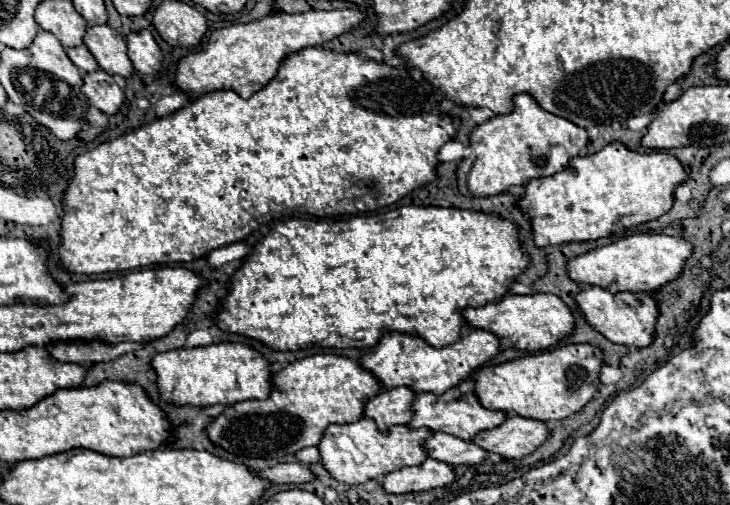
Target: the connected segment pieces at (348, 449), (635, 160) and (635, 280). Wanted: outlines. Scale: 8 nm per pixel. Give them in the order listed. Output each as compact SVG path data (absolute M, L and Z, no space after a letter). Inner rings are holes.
M363 417L347 425L331 425L327 427L319 443L321 463L331 473L331 477L335 477L341 483L347 483L347 485L367 483L391 471L403 469L407 465L423 463L423 459L427 459L425 441L431 435L433 431L429 431L427 427L411 429L409 425L393 425L389 431L379 431L375 421L369 417Z
M615 141L603 147L599 153L573 157L563 171L551 177L529 181L527 193L521 199L521 209L531 217L533 237L537 247L549 247L549 245L569 243L569 241L597 241L601 237L609 237L619 229L641 225L667 213L673 207L675 189L687 179L689 177L685 173L685 167L675 155L665 151L639 153Z
M639 233L623 237L611 245L597 247L569 263L569 275L577 283L599 285L613 293L619 291L655 291L671 281L675 281L691 257L691 243L681 237L671 237L663 233Z

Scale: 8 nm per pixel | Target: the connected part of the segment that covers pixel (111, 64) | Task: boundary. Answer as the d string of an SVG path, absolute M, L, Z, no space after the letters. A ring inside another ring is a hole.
M109 25L87 27L85 45L93 53L93 57L97 59L99 67L103 71L107 71L109 75L121 75L121 77L133 75L135 69L127 57L125 39Z

